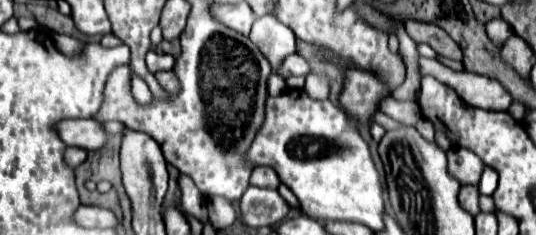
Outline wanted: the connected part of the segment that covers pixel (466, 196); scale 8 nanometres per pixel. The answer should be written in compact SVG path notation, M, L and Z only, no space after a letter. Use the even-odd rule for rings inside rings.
M464 185L460 189L460 205L470 213L470 215L476 215L480 211L480 205L478 205L478 187L474 185Z

